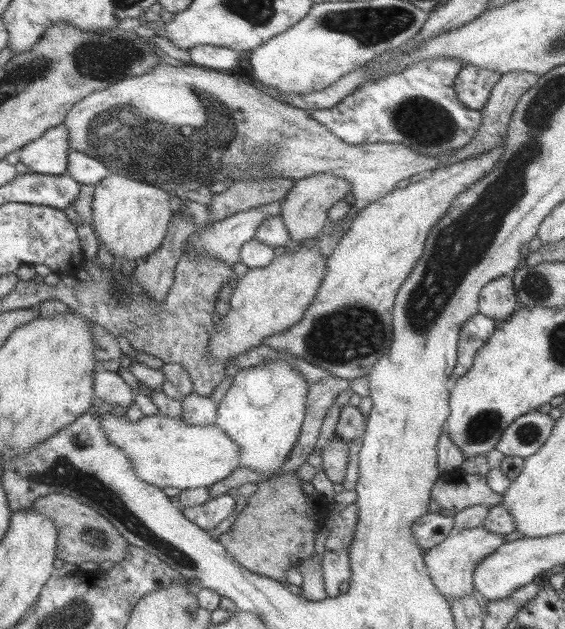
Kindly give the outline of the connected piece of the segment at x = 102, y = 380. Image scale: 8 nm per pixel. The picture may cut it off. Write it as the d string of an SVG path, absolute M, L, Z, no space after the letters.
M97 367L92 379L94 379L94 384L92 384L94 398L112 407L122 406L126 409L133 403L134 392L122 381L117 372Z

